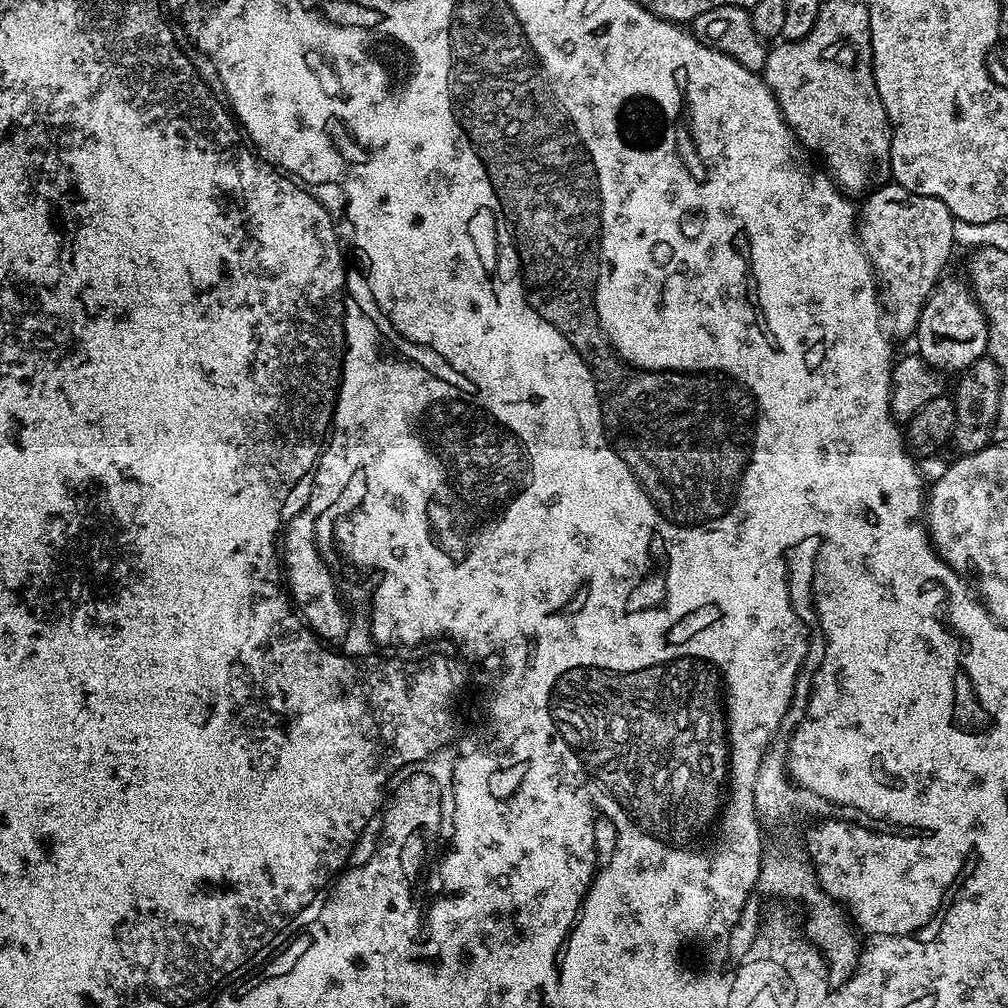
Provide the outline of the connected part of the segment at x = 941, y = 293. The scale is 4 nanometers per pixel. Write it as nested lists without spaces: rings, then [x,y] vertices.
[[[948,274],[937,280],[936,288],[928,296],[916,323],[915,340],[918,355],[945,374],[959,374],[974,361],[985,359],[988,351],[988,320],[967,279],[959,280]]]

